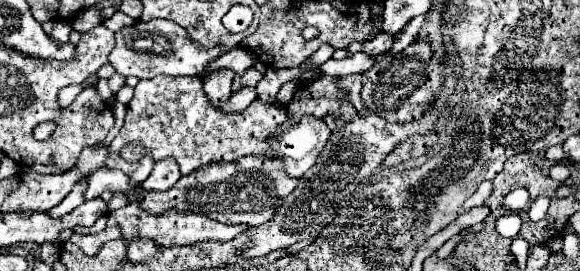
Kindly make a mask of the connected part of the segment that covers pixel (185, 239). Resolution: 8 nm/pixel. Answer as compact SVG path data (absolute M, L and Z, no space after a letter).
M135 202L133 204L127 204L125 208L121 210L113 210L109 212L109 218L107 218L107 226L105 230L97 232L97 234L75 234L71 236L71 242L77 244L85 254L97 254L97 250L109 242L109 240L115 240L115 238L121 238L121 240L133 240L133 238L153 238L157 242L157 246L191 246L193 242L201 242L201 240L219 240L219 242L225 242L225 240L231 240L235 238L239 232L247 230L249 226L227 226L227 224L221 224L221 222L213 222L201 214L189 214L189 212L177 212L177 210L169 210L161 216L153 216L153 214L145 214L145 210L141 210Z

